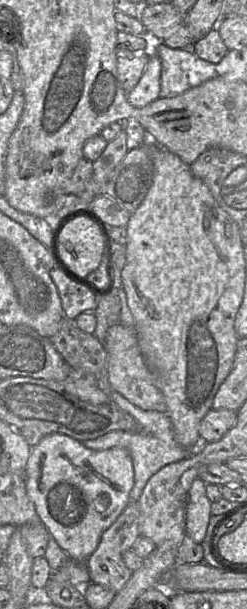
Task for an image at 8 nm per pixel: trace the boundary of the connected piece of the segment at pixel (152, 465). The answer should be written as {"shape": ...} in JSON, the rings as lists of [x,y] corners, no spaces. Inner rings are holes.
{"shape":[[[114,390],[111,391],[110,397],[123,411],[130,414],[141,424],[142,433],[132,434],[122,430],[111,431],[96,439],[83,441],[82,444],[86,448],[96,451],[114,448],[124,448],[129,451],[134,469],[134,486],[130,492],[130,501],[138,501],[147,482],[155,473],[166,465],[187,458],[194,451],[188,451],[177,443],[168,414],[153,410],[143,410]]]}

